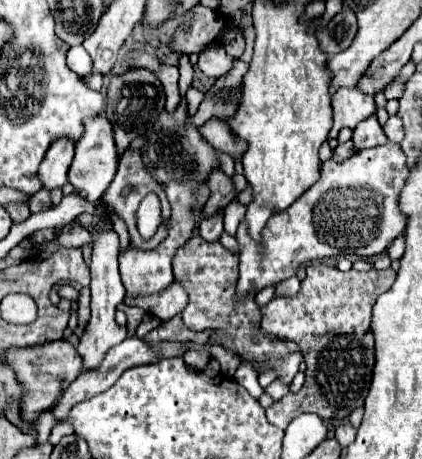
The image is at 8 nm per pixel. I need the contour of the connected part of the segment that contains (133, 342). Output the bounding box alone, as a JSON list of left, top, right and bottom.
[54,336,186,418]

